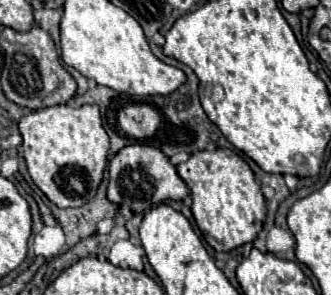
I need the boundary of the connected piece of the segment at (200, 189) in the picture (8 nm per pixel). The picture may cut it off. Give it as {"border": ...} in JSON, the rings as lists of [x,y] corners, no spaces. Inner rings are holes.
{"border":[[[228,148],[202,150],[190,154],[190,158],[178,164],[176,170],[190,188],[190,210],[196,226],[216,252],[228,252],[252,242],[258,236],[266,218],[266,202],[250,166],[242,156]]]}

